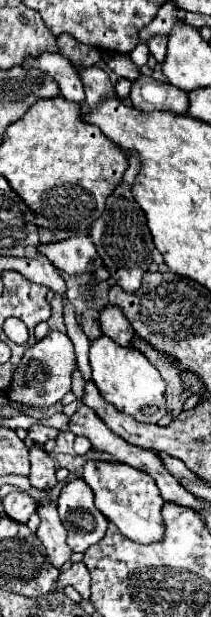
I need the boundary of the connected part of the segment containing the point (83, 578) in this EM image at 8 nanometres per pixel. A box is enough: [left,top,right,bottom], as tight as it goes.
[55,563,89,599]

